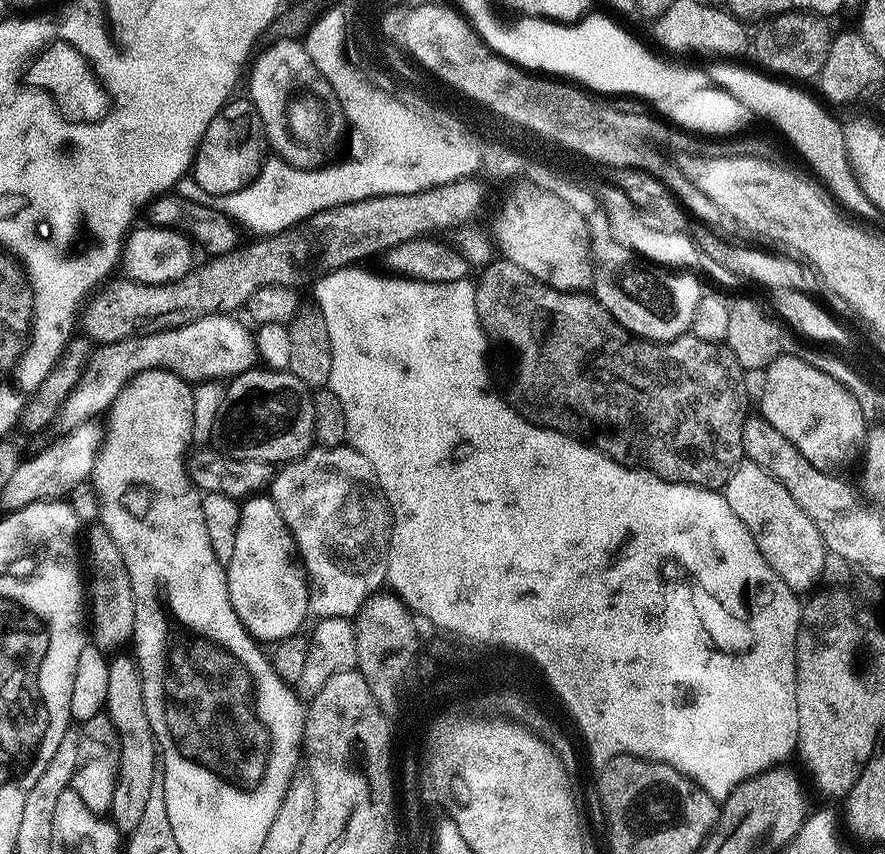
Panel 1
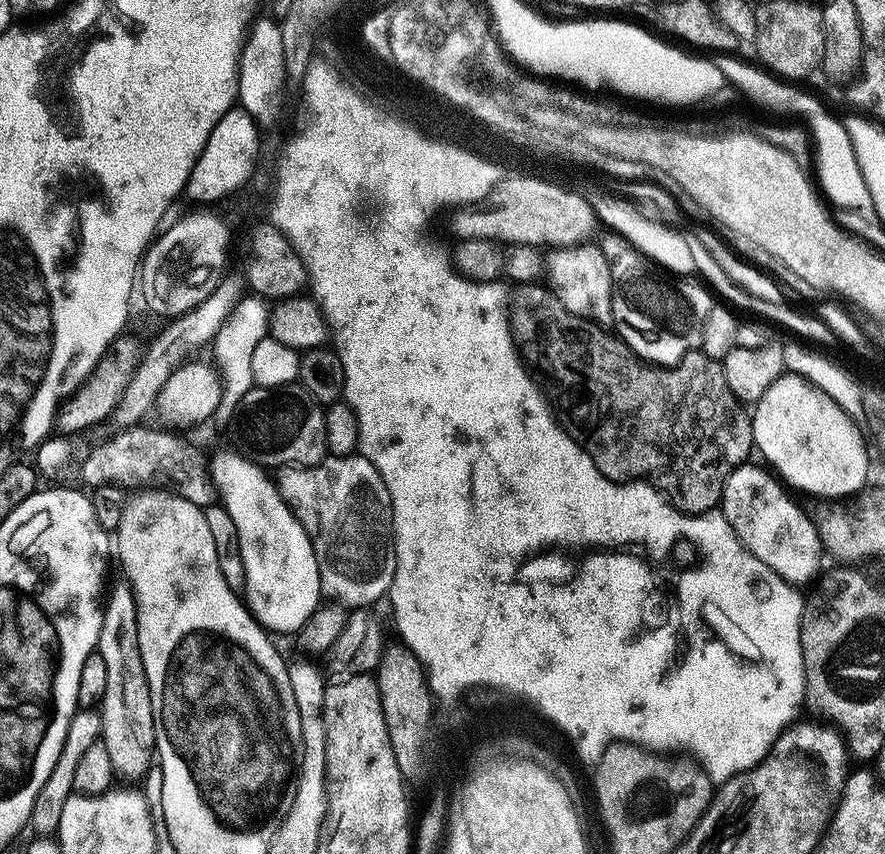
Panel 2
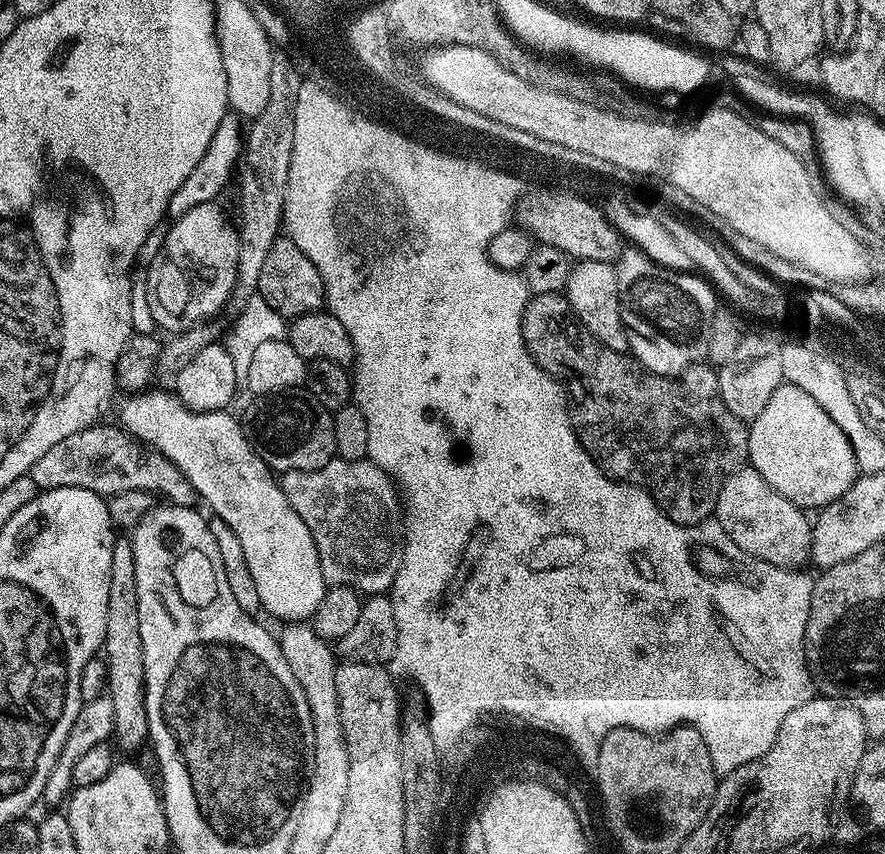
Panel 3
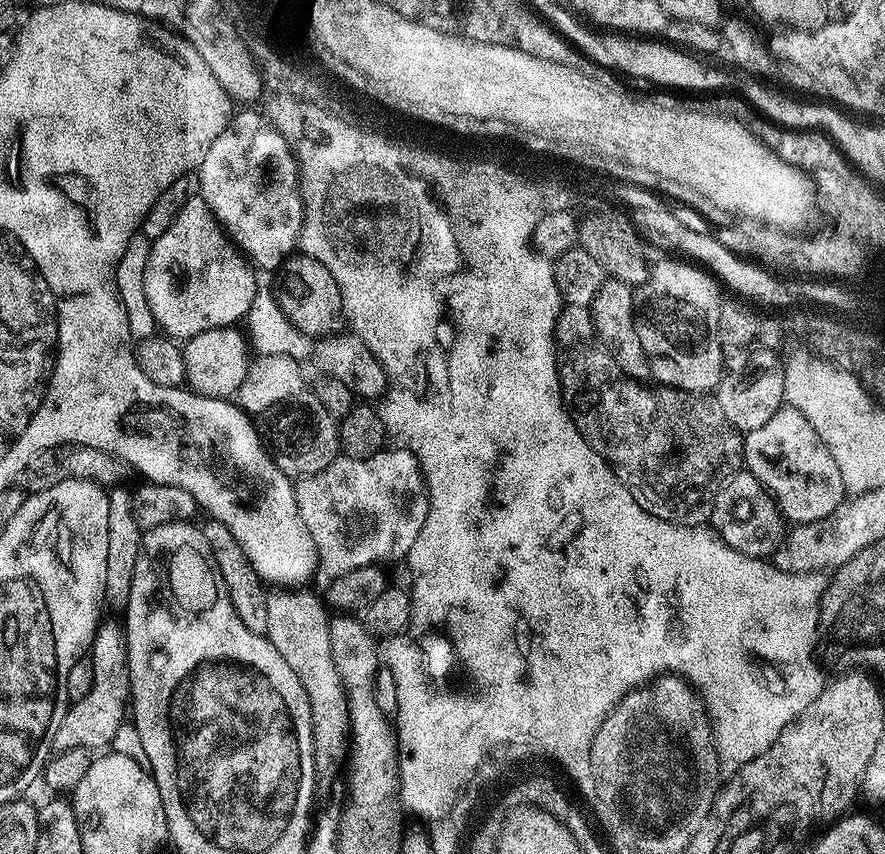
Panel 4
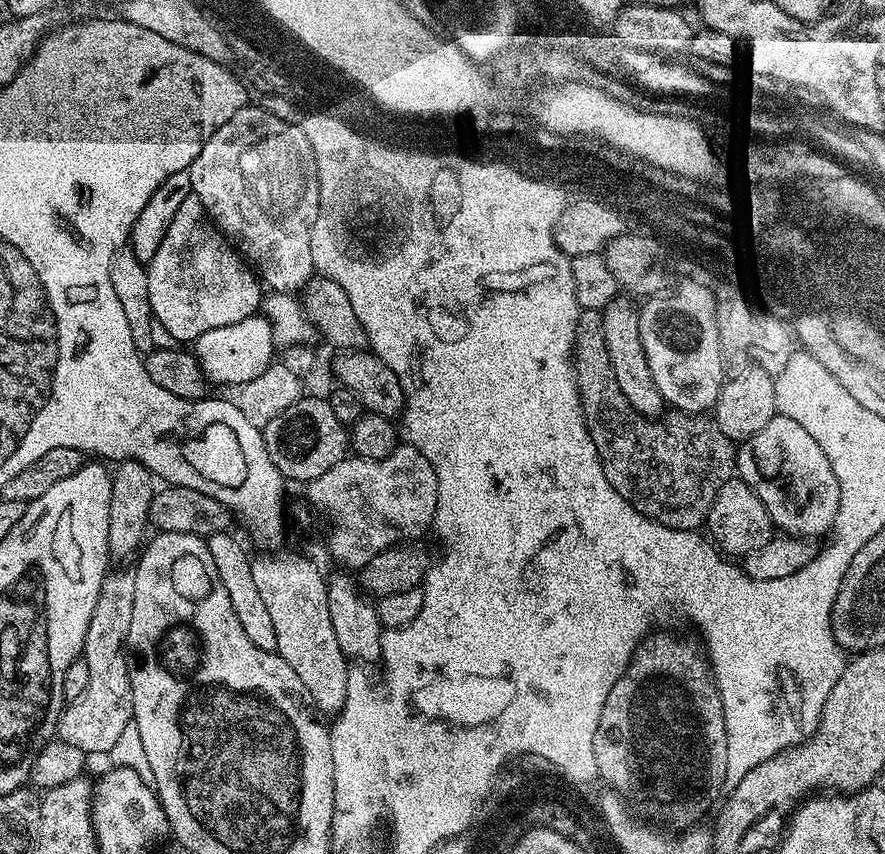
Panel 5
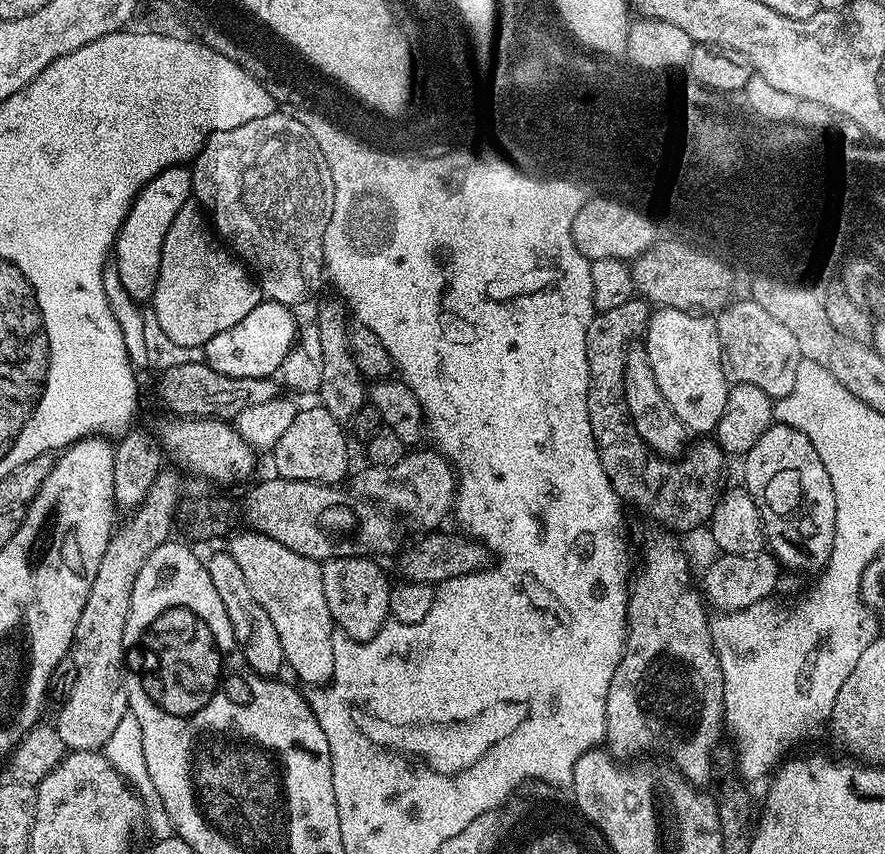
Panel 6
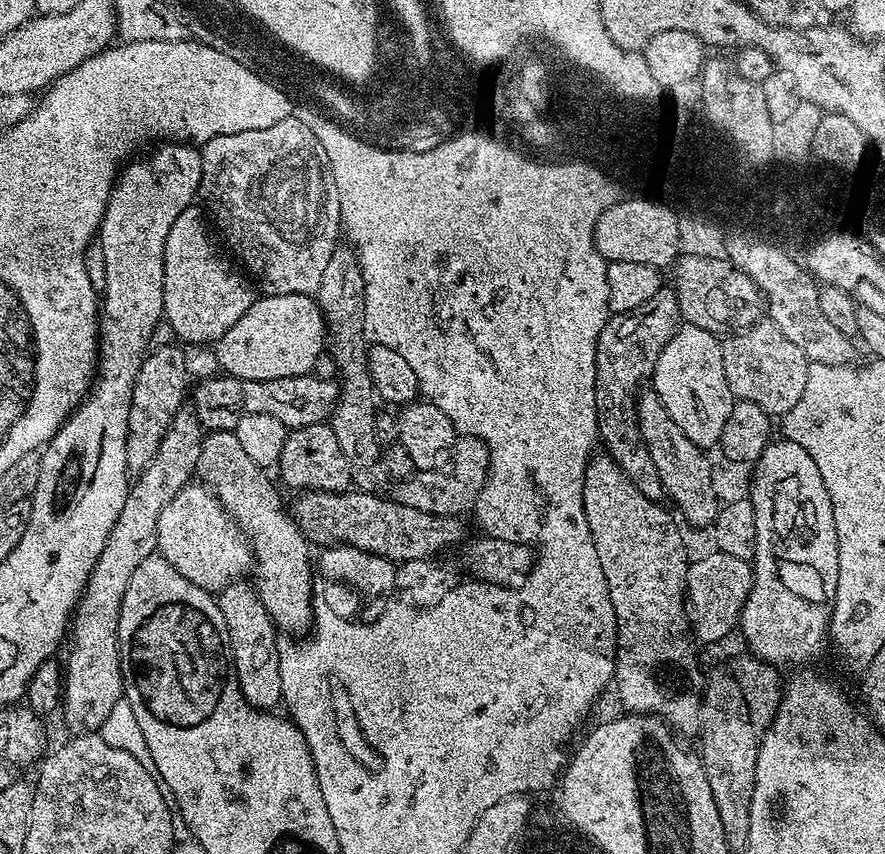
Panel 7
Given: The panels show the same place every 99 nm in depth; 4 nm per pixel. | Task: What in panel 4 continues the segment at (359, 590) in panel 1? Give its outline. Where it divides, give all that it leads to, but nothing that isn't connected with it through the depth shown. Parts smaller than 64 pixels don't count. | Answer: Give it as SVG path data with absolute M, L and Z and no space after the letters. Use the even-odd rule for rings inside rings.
M396 446L393 449L393 452L381 450L361 460L341 454L326 470L295 481L298 514L302 514L302 522L306 522L310 538L314 538L318 568L321 573L325 572L325 577L387 566L391 560L403 561L422 531L428 513L428 487L424 484L420 463L405 448Z

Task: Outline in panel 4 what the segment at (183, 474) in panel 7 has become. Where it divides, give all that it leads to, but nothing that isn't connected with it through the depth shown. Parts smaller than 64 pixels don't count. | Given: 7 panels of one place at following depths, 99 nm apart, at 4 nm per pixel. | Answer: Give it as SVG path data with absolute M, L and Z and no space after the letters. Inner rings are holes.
M101 623L96 629L96 637L92 640L91 655L92 685L81 700L71 701L66 718L62 718L62 726L58 726L58 734L54 734L52 747L56 752L75 748L107 749L118 733L118 728L126 723L126 713L130 708L128 645L122 639L119 623Z

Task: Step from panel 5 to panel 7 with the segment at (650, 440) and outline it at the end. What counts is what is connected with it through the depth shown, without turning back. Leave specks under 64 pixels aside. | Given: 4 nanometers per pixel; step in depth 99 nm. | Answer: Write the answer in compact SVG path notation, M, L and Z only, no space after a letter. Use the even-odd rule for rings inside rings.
M661 286L650 302L642 302L629 312L613 315L600 332L596 343L596 430L603 451L646 494L646 498L663 501L666 493L662 478L658 478L658 466L646 450L646 442L638 426L636 398L641 391L640 379L651 377L660 357L665 334L676 331L681 323L680 299L671 287ZM660 332L664 332L663 334Z

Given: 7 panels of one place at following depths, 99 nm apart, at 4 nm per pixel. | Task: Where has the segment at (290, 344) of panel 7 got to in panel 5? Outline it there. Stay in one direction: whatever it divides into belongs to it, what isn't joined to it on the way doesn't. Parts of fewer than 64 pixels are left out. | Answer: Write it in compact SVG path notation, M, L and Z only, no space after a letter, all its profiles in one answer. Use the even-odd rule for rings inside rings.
M263 314L247 316L242 322L230 326L218 326L218 330L206 330L194 341L194 355L208 382L239 386L258 378L274 363L274 343L271 324Z

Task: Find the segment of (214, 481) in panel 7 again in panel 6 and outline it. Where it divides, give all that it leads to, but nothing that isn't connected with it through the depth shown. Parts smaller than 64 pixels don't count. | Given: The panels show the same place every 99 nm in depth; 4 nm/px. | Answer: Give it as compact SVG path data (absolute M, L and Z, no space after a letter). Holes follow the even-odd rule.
M243 531L226 544L226 550L242 569L254 594L254 602L270 614L270 622L274 622L274 630L278 630L278 639L282 642L285 665L289 669L292 667L301 685L323 686L329 683L334 670L334 625L326 606L326 594L322 594L320 564L302 558L302 554L294 554L294 550L286 550L282 542L262 532Z

